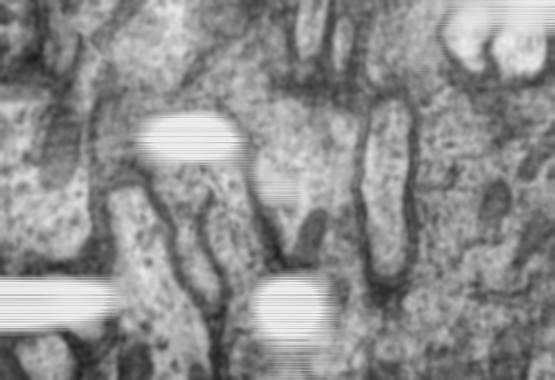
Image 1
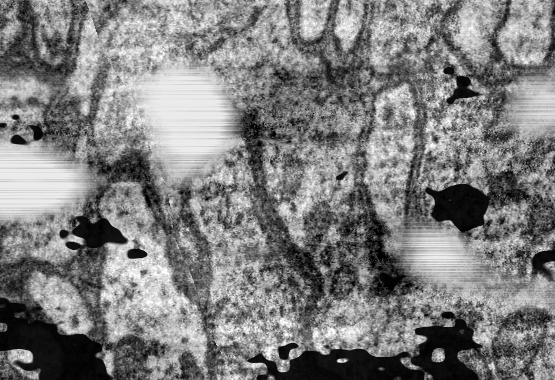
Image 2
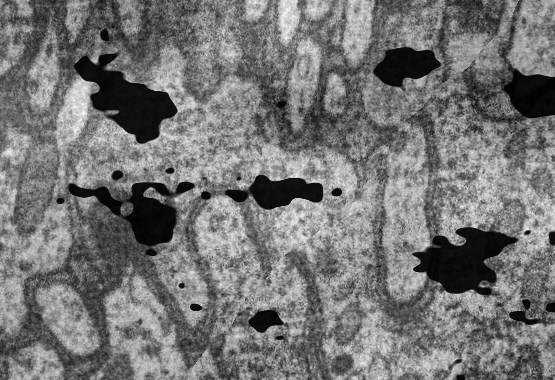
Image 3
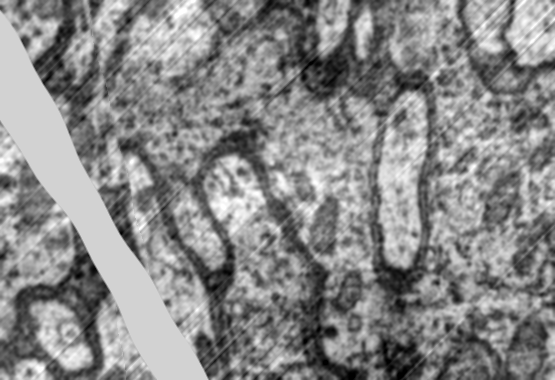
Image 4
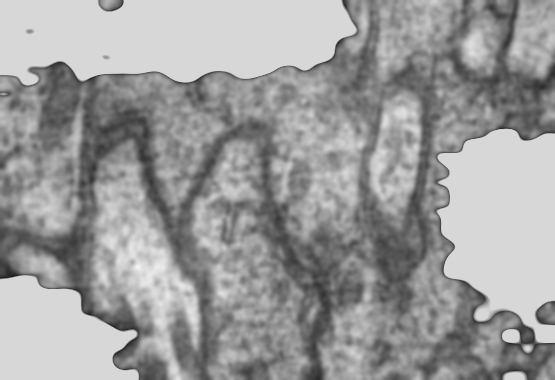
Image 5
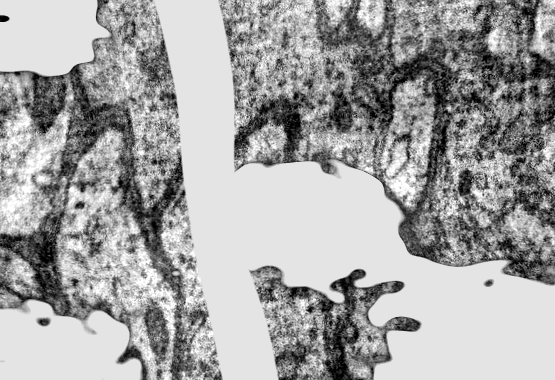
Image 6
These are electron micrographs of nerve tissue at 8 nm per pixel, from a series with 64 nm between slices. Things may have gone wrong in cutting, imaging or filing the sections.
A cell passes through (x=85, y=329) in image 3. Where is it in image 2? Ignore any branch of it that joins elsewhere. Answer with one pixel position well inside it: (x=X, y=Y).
(x=59, y=299)

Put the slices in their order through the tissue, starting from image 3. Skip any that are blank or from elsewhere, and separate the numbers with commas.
3, 4, 1, 2, 5, 6

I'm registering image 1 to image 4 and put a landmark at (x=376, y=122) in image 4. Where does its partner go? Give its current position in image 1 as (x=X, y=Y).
(x=358, y=143)

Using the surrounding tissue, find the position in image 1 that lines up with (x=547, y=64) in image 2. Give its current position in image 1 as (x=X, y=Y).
(x=544, y=71)

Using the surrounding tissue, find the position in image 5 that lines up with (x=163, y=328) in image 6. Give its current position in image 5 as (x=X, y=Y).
(x=186, y=323)

